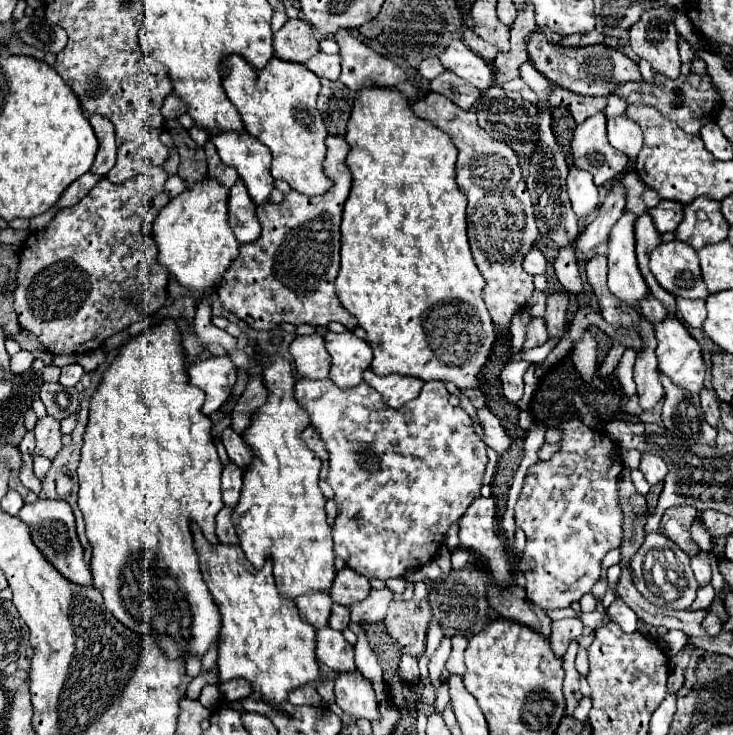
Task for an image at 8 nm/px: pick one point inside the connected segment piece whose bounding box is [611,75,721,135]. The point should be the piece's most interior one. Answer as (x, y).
(691, 101)

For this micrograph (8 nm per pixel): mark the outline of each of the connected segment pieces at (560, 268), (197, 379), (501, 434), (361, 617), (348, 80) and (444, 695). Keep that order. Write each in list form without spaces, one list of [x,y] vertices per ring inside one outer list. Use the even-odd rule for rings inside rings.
[[[571,245],[559,251],[559,257],[555,259],[555,273],[557,273],[557,279],[561,281],[561,285],[571,295],[583,293],[583,283],[581,283],[581,277],[579,277],[579,267],[575,263],[575,255],[573,255]]]
[[[229,355],[223,357],[211,357],[209,361],[199,361],[193,363],[187,371],[189,383],[203,389],[207,393],[207,401],[201,407],[203,415],[211,415],[217,411],[223,401],[231,395],[231,389],[237,379],[237,369]],[[225,387],[225,391],[223,391]]]
[[[489,409],[477,411],[477,417],[479,417],[481,427],[485,429],[485,437],[483,437],[485,445],[491,447],[491,449],[497,451],[497,453],[505,453],[505,451],[509,449],[509,445],[511,445],[511,437],[509,437],[507,431],[501,427],[499,419],[497,419]]]
[[[387,587],[381,589],[381,591],[371,589],[371,595],[365,601],[355,603],[351,607],[351,621],[359,623],[359,625],[383,621],[389,601],[391,601],[391,591]]]
[[[337,31],[337,43],[341,47],[341,77],[339,81],[349,89],[363,89],[365,81],[373,81],[377,87],[395,87],[407,81],[401,67],[379,55],[349,31]]]
[[[446,682],[443,683],[437,698],[435,700],[434,706],[436,708],[436,714],[442,716],[444,708],[449,701],[449,692],[448,692],[448,685]]]

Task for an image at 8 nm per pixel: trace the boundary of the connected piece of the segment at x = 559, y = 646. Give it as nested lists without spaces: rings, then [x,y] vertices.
[[[579,617],[552,621],[551,631],[551,649],[561,657],[567,651],[569,641],[583,633],[583,621]]]

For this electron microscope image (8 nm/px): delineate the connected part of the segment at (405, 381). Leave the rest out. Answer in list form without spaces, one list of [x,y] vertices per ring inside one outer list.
[[[367,369],[363,373],[363,379],[367,385],[371,385],[381,395],[383,403],[393,409],[399,409],[405,403],[413,401],[423,387],[423,381],[419,381],[415,377],[399,377],[399,375],[379,377],[371,369]]]

